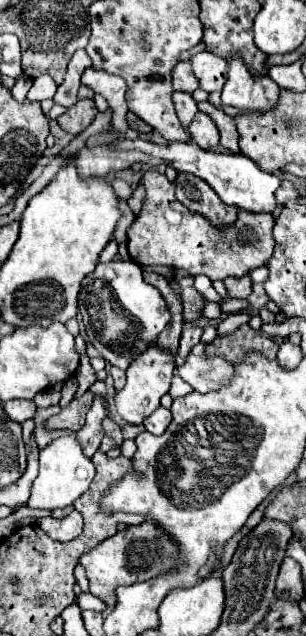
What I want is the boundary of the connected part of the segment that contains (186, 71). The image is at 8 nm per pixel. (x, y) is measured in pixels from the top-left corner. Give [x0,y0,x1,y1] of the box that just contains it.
[172,61,200,93]

